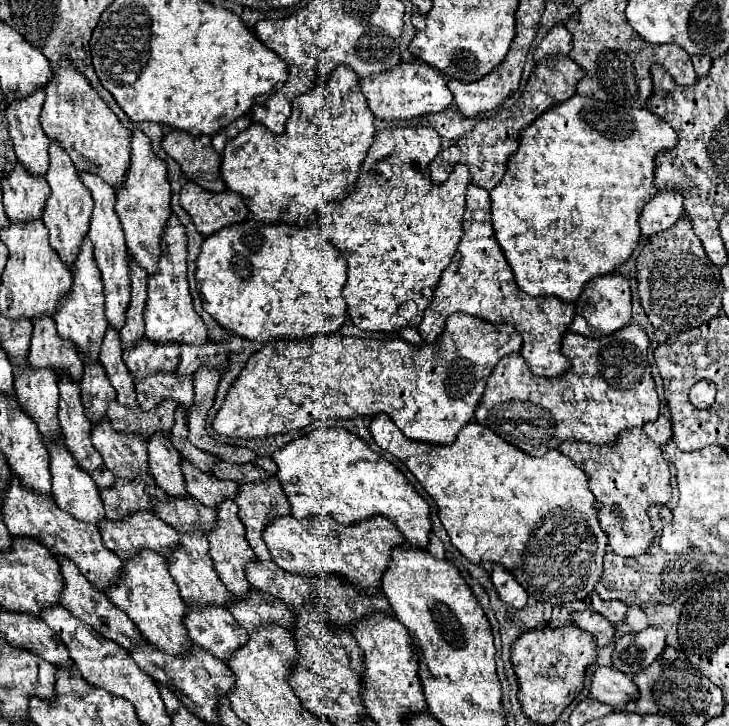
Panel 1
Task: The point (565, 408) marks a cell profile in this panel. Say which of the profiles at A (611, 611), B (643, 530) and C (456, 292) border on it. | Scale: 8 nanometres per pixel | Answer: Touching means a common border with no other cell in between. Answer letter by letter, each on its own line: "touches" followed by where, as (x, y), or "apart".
A: apart
B: touches (598, 444)
C: touches (548, 376)

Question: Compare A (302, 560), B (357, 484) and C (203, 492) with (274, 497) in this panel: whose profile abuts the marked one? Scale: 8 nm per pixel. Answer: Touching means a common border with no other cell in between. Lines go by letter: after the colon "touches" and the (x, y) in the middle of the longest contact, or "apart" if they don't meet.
A: touches (262, 534)
B: touches (284, 493)
C: touches (236, 491)

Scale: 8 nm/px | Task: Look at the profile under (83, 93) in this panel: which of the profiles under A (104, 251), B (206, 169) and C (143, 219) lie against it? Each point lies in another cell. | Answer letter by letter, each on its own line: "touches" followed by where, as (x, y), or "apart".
A: touches (99, 176)
B: apart
C: touches (128, 162)

